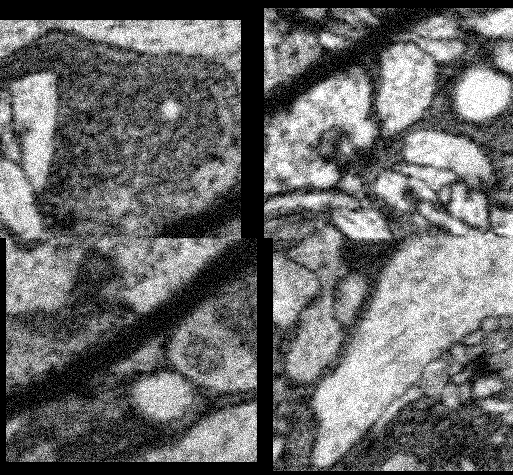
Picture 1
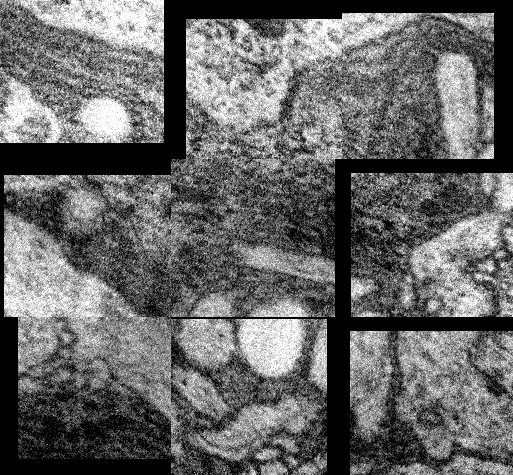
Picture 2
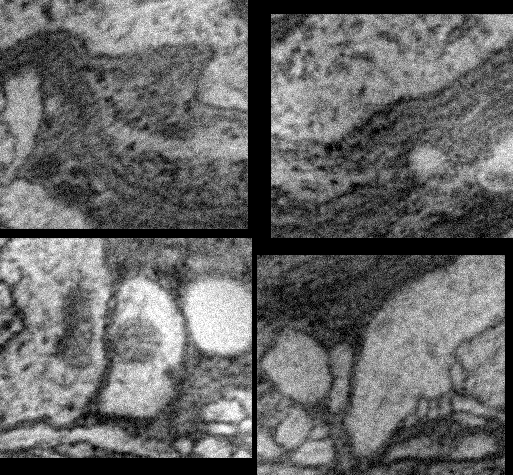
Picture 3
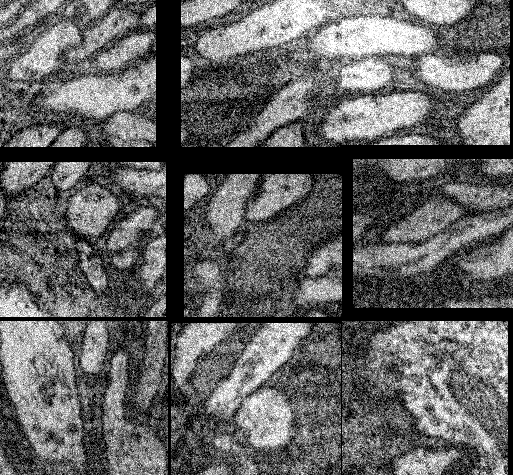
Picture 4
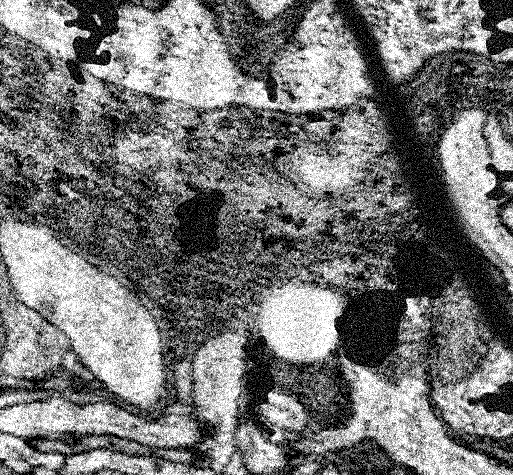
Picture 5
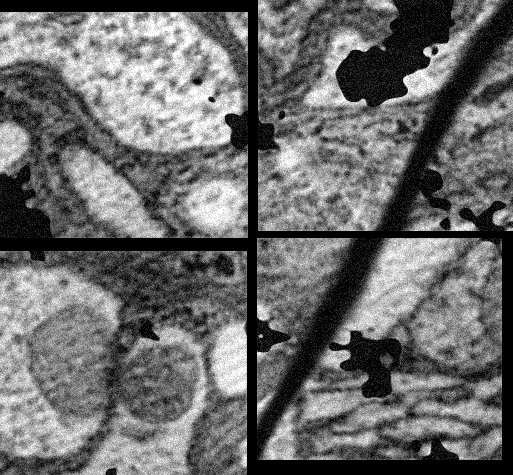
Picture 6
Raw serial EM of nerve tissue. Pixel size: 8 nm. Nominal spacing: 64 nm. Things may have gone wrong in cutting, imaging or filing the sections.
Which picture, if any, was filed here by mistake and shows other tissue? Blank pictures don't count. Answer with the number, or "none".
4

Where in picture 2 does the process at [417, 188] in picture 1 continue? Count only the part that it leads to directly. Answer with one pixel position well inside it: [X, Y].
[293, 462]

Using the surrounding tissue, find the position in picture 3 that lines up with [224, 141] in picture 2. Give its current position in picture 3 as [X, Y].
[334, 147]

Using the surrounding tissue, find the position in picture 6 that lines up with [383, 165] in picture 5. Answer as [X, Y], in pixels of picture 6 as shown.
[169, 207]

